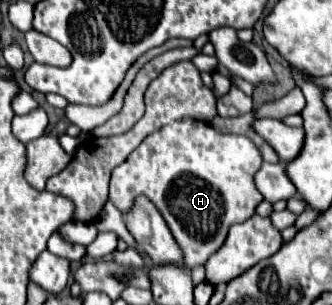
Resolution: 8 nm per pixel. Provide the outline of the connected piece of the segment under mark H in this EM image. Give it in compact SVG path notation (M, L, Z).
M174 121L174 125L166 125L160 131L146 137L142 145L138 145L138 149L134 149L134 153L130 153L130 157L112 171L110 201L116 205L122 217L126 217L136 197L146 195L146 199L152 201L154 207L160 211L174 239L182 247L186 265L194 269L196 265L204 265L208 257L222 247L230 225L250 219L256 207L264 201L262 193L258 193L254 185L254 173L260 167L262 155L248 137L218 133L202 121Z

